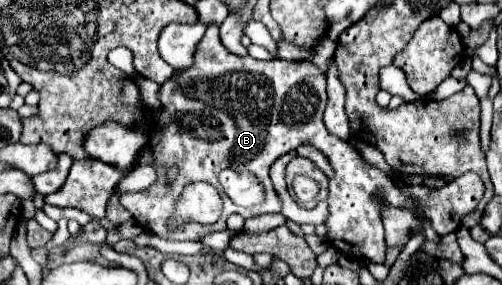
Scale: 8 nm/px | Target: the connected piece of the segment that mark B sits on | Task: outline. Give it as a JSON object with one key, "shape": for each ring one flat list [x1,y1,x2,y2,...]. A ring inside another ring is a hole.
{"shape":[[209,27,199,41,191,69,175,71,173,77,161,85,161,103,161,141,137,159,137,163,151,163,157,169,159,179,149,191,125,193,123,207,131,211,133,219,141,227,165,239,197,241,207,233,227,229,225,219,233,213,239,213,245,219,265,213,281,213,281,197,273,189,269,167,285,151,297,149,305,141,323,151,335,169,335,177,329,181,329,215,325,219,327,239,341,253,355,259,371,263,385,261,385,233,381,219,383,205,411,209,413,213,423,215,431,227,439,227,441,233,447,233,457,231,461,219,471,213,483,197,485,187,477,173,465,173,439,189,411,183,399,185,393,177,369,165,351,141,329,135,323,123,327,107,327,77,317,65,309,61,257,61,253,57,237,57,225,51,215,27],[171,165,179,165,179,177,171,187,165,187,165,173],[225,167,255,173,265,185,267,201,251,209,231,203,219,185,219,173],[195,181,205,181,219,191,223,199,223,213,217,223,201,225,187,221,177,231,171,231,169,219,173,219,177,199,183,189],[375,195,383,201,373,201]]}

